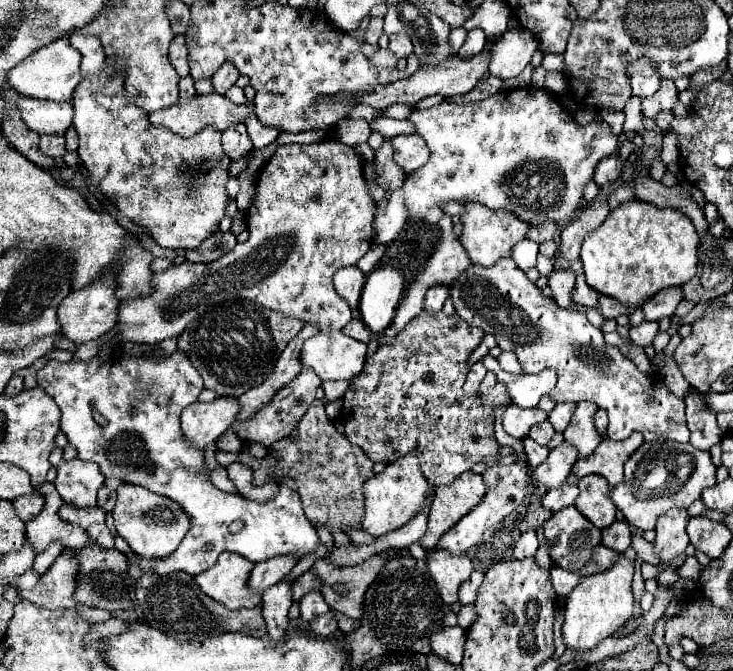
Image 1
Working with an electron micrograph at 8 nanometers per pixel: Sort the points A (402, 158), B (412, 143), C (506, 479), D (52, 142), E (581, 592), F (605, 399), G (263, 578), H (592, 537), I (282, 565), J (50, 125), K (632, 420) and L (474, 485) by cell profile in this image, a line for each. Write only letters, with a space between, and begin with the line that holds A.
A B
C
D
E
F K
G I
H
J
L

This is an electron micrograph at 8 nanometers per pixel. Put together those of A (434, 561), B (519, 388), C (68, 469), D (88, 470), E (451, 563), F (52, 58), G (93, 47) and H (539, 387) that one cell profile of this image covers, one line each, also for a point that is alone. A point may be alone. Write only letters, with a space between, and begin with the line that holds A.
A E
B H
C D
F
G

